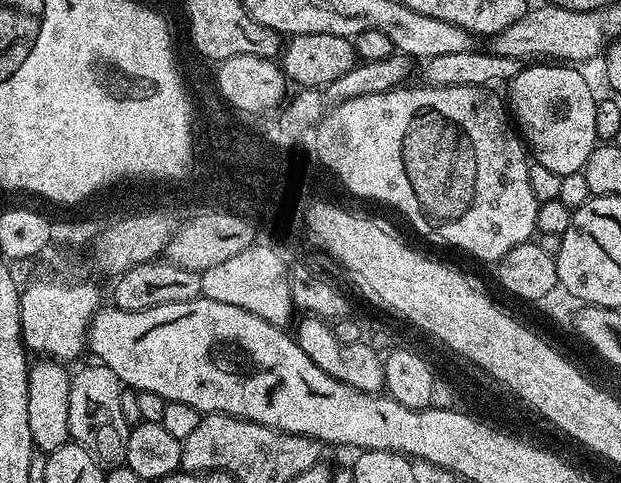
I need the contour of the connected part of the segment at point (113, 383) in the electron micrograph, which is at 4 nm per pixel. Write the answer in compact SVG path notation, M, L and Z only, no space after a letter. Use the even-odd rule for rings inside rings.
M93 362L87 368L73 373L68 394L68 426L70 440L90 451L91 456L103 466L122 466L126 463L128 434L132 425L124 418L120 406L122 380L101 362Z

